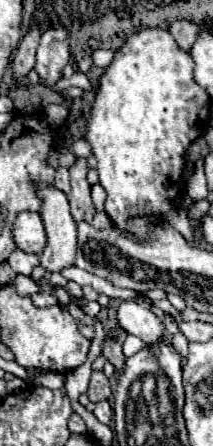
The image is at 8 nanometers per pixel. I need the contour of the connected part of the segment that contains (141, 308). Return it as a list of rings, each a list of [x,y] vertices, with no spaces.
[[[137,300],[121,302],[117,310],[117,320],[119,326],[127,330],[127,334],[133,334],[147,344],[157,342],[165,332],[159,318],[143,302]]]

